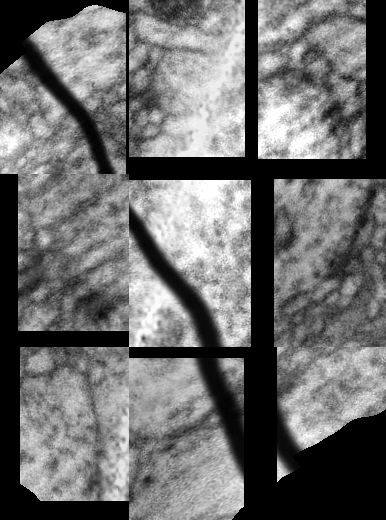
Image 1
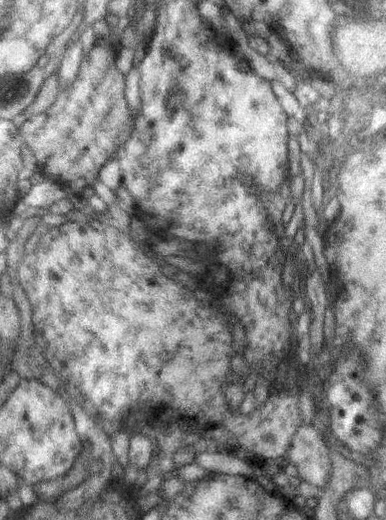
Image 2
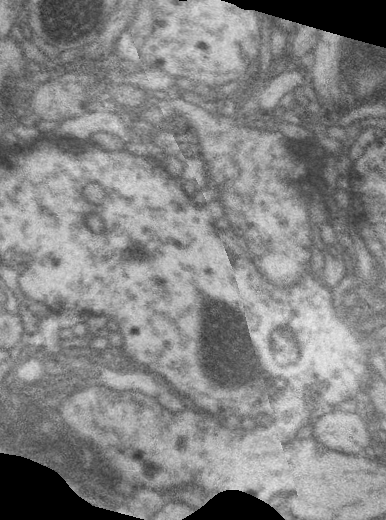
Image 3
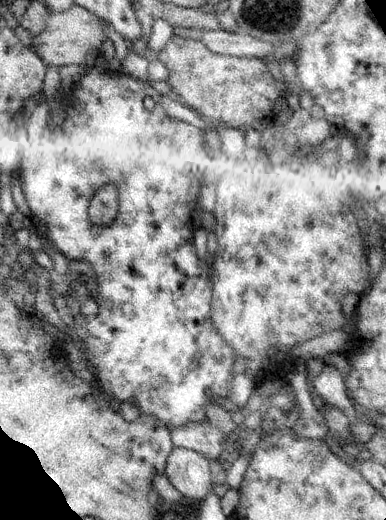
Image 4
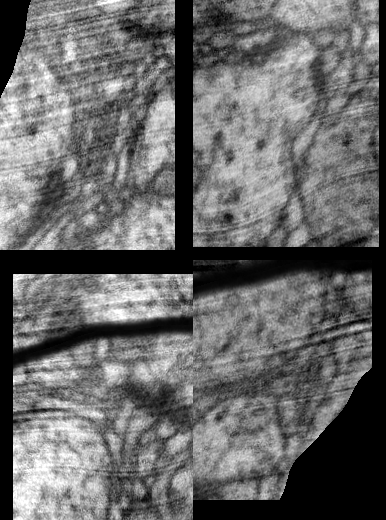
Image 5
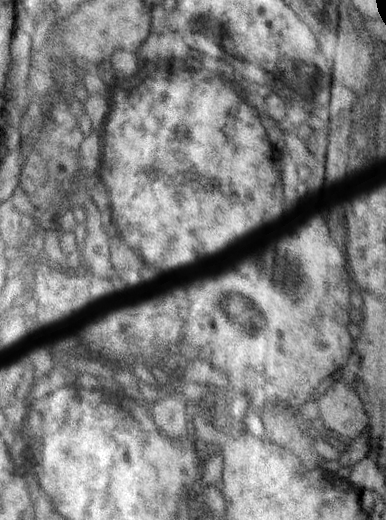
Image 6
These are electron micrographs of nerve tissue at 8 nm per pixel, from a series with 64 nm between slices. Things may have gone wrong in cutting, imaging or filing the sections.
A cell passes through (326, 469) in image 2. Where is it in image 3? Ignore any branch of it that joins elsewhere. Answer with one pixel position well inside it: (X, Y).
(342, 431)

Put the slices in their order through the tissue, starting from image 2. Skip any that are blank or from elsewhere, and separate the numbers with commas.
2, 5, 4, 1, 6, 3

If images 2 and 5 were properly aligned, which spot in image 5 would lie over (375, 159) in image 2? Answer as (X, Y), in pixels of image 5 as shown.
(54, 86)

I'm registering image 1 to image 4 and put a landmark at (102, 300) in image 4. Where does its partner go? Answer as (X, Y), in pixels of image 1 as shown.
(243, 330)

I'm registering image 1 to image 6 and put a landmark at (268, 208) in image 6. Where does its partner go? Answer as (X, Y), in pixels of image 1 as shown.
(295, 280)

